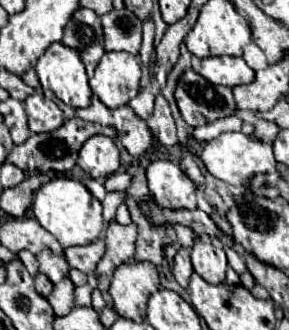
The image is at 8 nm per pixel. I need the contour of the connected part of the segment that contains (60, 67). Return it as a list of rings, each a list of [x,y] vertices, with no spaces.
[[[55,42],[37,60],[35,70],[42,88],[53,90],[65,104],[73,108],[87,108],[91,104],[91,88],[77,50]]]

